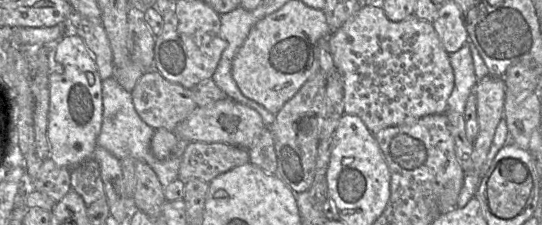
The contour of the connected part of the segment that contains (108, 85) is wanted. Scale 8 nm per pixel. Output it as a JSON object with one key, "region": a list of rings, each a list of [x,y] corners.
{"region":[[[114,76],[102,81],[103,120],[100,133],[97,137],[97,146],[107,150],[118,160],[132,158],[148,164],[156,173],[163,188],[178,179],[178,170],[182,154],[187,143],[178,140],[172,155],[166,160],[156,159],[150,151],[150,142],[155,129],[148,126],[137,114],[131,94],[125,91]]]}

